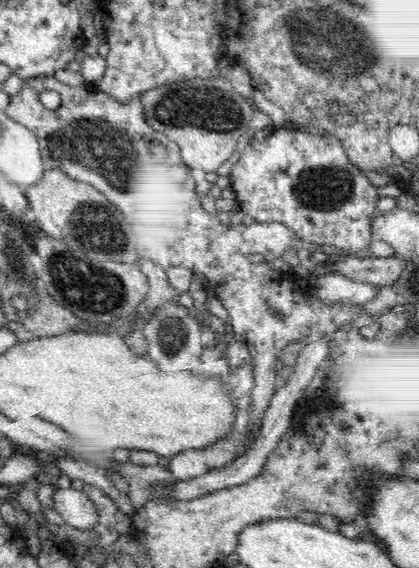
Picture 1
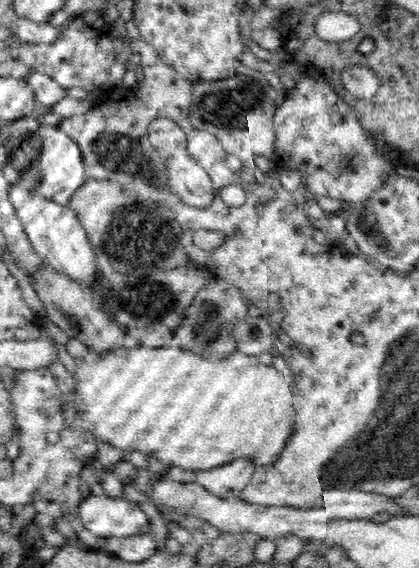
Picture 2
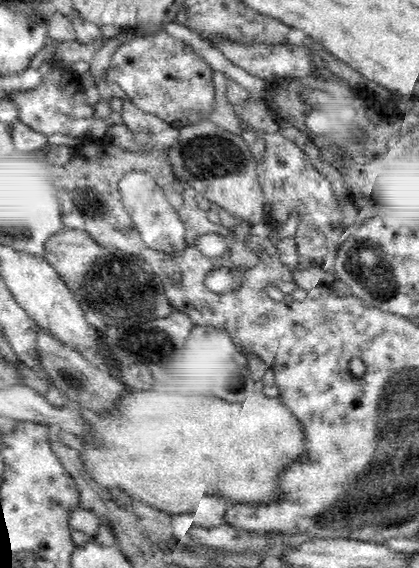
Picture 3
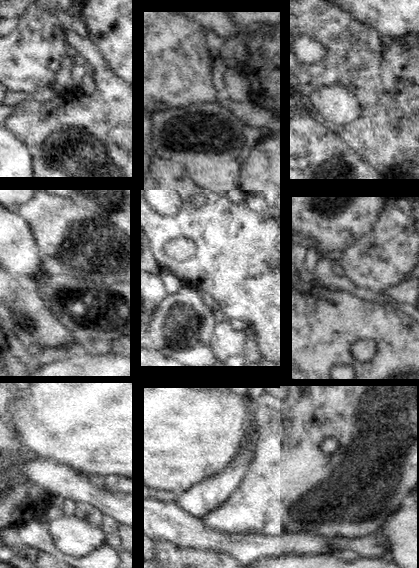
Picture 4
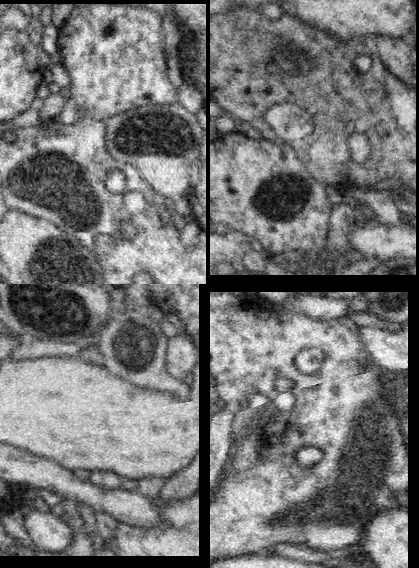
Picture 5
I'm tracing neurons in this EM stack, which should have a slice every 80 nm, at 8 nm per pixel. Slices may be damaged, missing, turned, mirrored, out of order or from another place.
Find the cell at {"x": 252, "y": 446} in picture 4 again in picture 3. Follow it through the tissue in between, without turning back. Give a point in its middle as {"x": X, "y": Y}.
{"x": 206, "y": 511}

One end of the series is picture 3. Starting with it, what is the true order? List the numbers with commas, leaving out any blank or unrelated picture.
3, 2, 4, 5, 1

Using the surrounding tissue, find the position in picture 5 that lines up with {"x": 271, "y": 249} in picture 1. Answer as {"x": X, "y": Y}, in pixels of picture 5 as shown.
{"x": 233, "y": 261}

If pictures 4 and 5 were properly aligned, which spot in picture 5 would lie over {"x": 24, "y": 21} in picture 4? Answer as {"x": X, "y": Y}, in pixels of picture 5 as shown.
{"x": 5, "y": 52}

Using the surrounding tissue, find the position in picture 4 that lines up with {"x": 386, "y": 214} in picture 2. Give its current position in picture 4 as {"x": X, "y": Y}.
{"x": 374, "y": 242}

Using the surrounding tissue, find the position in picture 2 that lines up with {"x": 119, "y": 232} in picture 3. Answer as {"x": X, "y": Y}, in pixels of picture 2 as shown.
{"x": 144, "y": 180}

